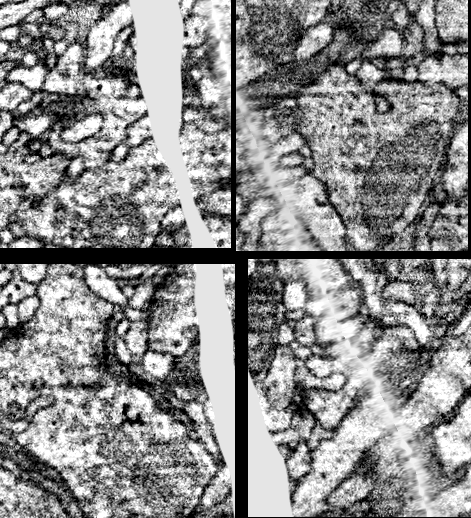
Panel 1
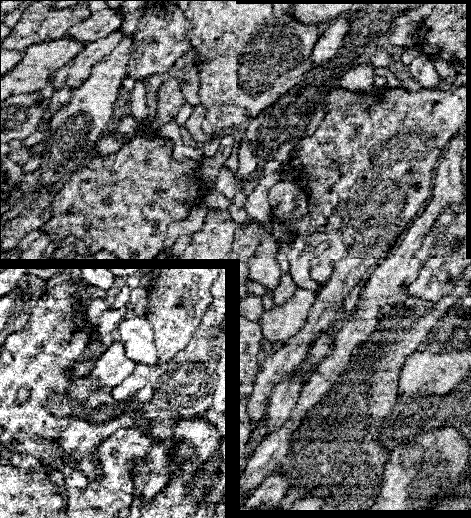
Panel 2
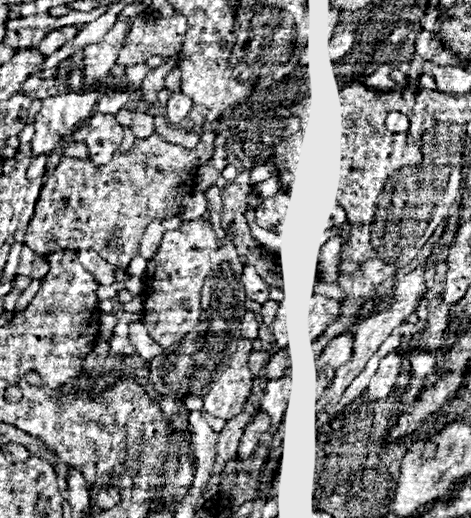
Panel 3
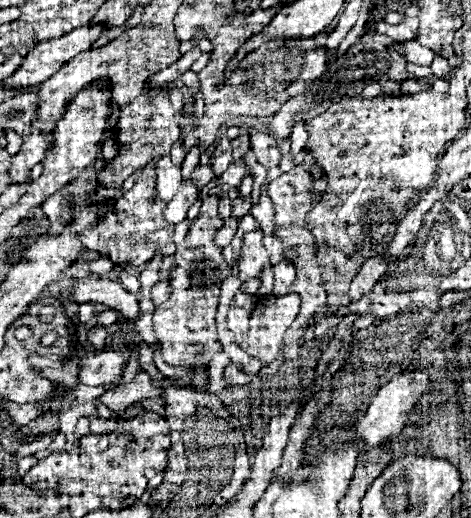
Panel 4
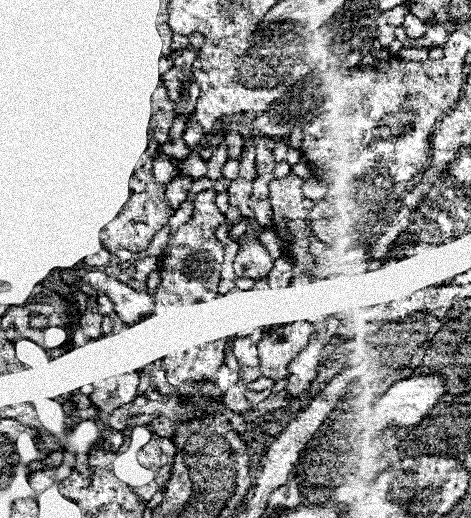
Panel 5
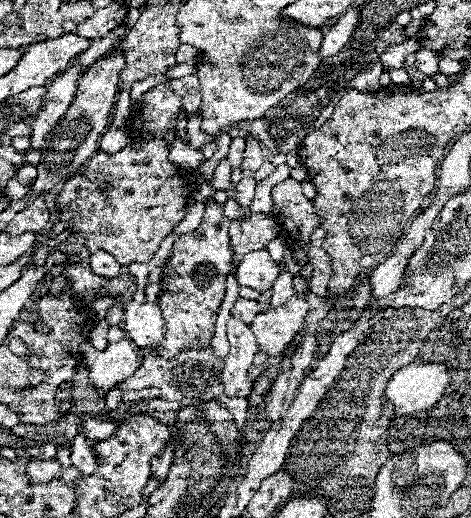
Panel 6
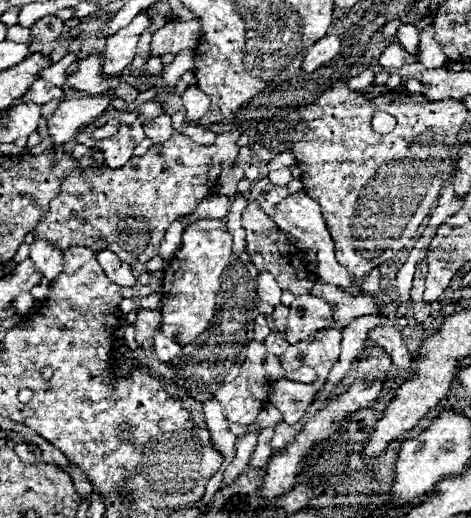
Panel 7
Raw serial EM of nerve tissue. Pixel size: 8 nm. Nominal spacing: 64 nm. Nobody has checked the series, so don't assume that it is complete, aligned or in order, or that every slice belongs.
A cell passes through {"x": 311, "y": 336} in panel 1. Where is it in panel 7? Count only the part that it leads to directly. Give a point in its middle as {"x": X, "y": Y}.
{"x": 281, "y": 314}

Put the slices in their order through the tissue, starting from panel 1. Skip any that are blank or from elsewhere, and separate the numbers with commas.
1, 7, 3, 2, 6, 5, 4

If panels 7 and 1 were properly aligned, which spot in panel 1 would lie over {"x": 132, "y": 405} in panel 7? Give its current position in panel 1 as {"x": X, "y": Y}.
{"x": 121, "y": 419}

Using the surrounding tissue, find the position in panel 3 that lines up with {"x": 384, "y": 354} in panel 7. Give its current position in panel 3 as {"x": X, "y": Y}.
{"x": 402, "y": 353}

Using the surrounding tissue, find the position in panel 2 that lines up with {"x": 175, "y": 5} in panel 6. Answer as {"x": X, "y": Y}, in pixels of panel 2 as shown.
{"x": 176, "y": 6}

